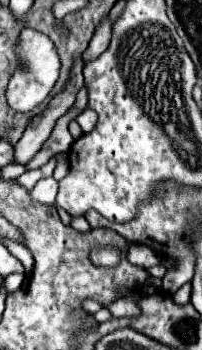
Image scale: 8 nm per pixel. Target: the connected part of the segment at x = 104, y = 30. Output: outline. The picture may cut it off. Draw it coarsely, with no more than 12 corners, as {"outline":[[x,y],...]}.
{"outline":[[109,16],[101,20],[89,48],[83,52],[83,60],[97,58],[111,40]]}

